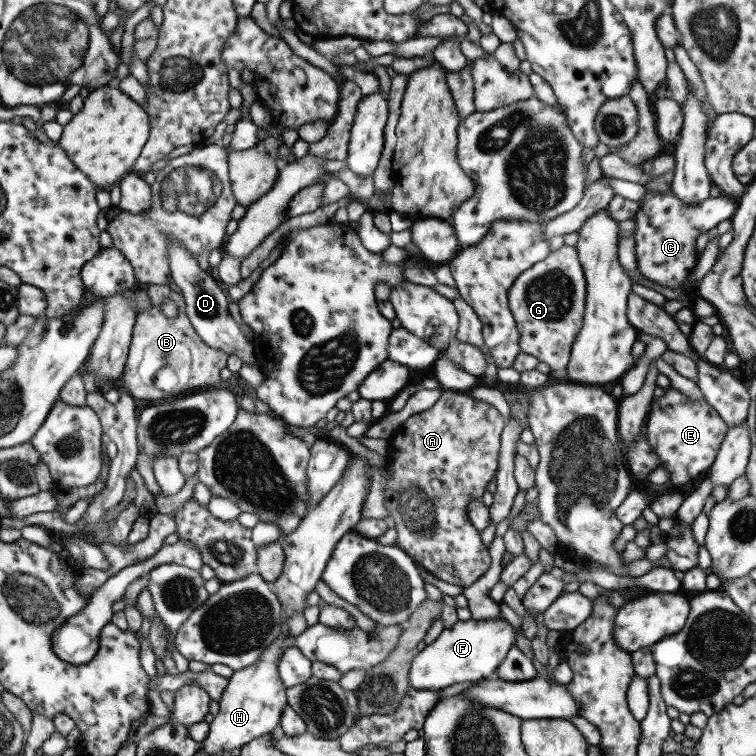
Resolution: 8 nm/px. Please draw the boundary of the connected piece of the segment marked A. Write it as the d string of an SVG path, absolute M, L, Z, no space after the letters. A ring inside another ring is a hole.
M441 389L438 400L427 410L413 414L404 421L399 428L392 428L391 434L381 450L386 450L385 466L388 466L391 477L388 479L383 493L383 505L385 505L389 518L393 518L393 526L397 532L397 539L394 543L400 550L403 550L413 562L417 563L425 571L435 576L439 580L444 580L447 584L455 584L455 586L466 587L475 582L488 568L490 558L488 556L487 547L480 540L480 532L469 522L467 516L467 503L469 499L479 499L486 490L487 484L494 479L497 473L497 459L499 453L499 438L503 431L504 419L498 414L495 408L491 407L481 400L471 398L466 392L447 391Z

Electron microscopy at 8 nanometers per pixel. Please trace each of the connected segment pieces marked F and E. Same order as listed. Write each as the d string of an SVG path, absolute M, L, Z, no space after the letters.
M502 617L495 620L457 620L413 656L407 671L408 683L416 690L439 691L454 683L479 682L507 656L511 645L515 645L515 636L515 629Z
M671 387L663 391L661 398L652 399L643 426L648 446L657 455L660 467L670 473L668 486L679 488L702 472L708 471L723 441L727 426L704 400L701 403L690 402L681 392Z

